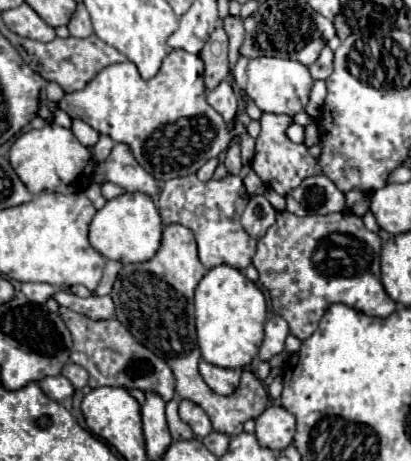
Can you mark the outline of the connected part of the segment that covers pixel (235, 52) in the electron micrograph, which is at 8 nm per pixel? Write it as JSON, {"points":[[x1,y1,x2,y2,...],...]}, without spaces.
{"points":[[227,16,223,20,223,28,229,36,229,58,231,58,231,68,235,66,237,58,239,58,239,46,243,42,245,30,243,30,243,18,241,16]]}

